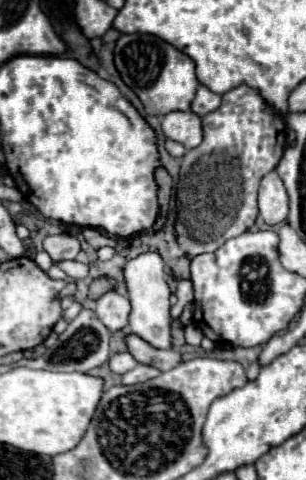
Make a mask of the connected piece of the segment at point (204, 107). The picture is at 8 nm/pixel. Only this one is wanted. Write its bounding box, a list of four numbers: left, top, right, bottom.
[190,85,220,117]

